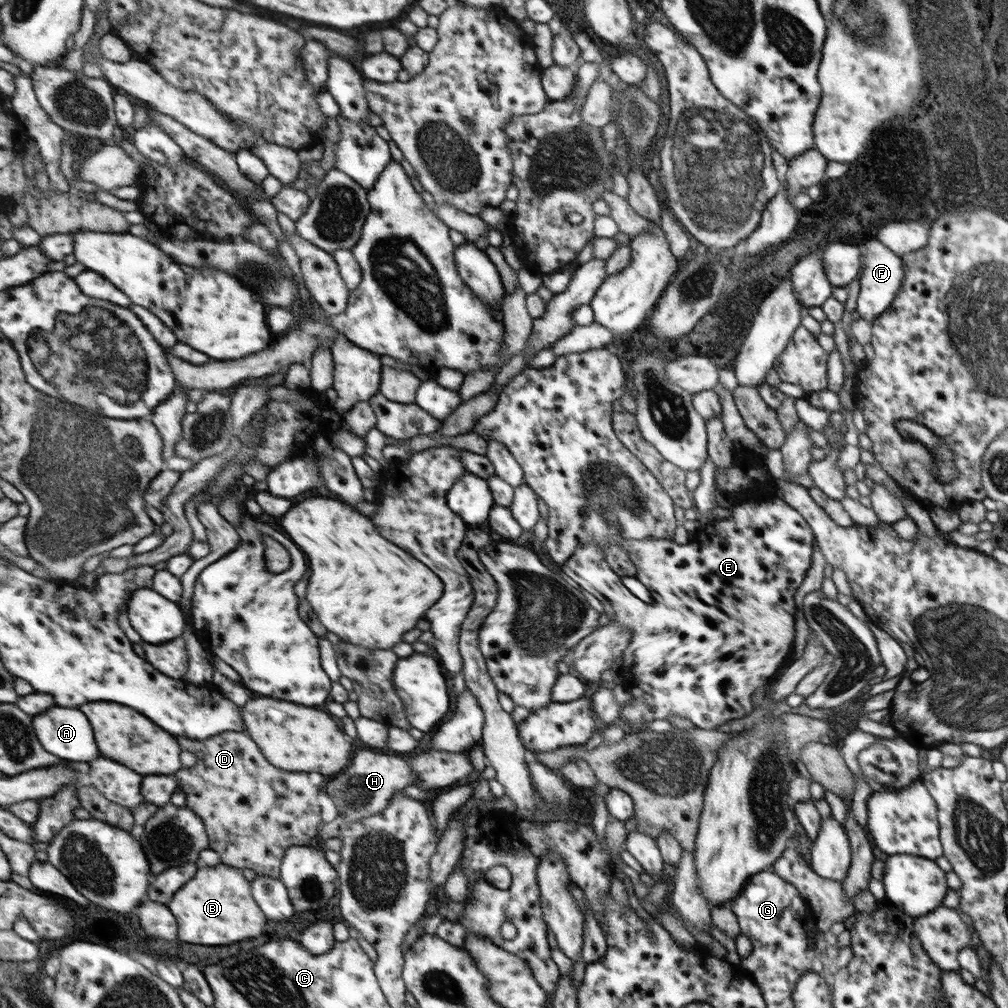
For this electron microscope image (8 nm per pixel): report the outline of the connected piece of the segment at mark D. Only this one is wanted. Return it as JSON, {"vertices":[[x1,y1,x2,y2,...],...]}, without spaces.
{"vertices":[[225,731,221,735,205,741,179,738,183,751,188,751,197,758,194,766,182,767,178,777,185,792,186,806,197,816,201,816,207,827,210,848,220,855,223,864,235,868,250,868,257,876,280,879,282,862,287,849,291,846,307,844,305,838,317,838,321,824,321,804,319,788,311,784,307,772,288,772,275,767,259,750,257,742,251,740,245,732]]}

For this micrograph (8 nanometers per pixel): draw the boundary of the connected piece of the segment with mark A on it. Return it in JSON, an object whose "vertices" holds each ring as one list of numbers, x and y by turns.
{"vertices":[[50,708,47,712,34,717,35,732,39,732,38,740,42,746,51,752,51,755,59,756,63,760,77,762,91,762,99,756,99,748,95,742,93,726,89,718,75,708]]}

